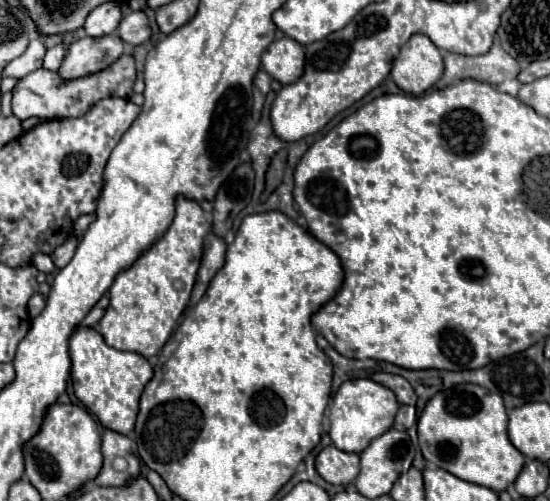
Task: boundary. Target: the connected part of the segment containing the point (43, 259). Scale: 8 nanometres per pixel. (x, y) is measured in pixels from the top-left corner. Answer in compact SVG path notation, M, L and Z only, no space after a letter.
M36 252L36 254L32 256L32 264L34 264L40 272L44 272L44 274L48 274L48 272L54 270L54 262L52 262L52 258L50 258L48 254Z

